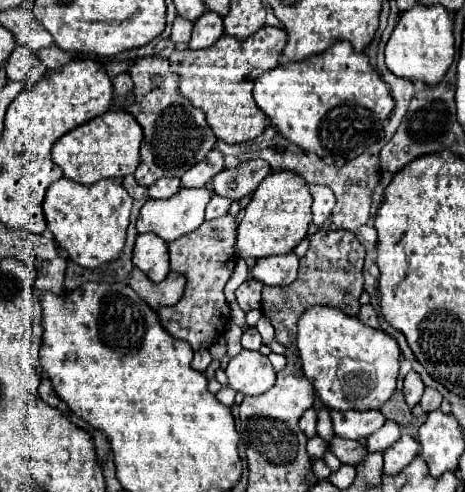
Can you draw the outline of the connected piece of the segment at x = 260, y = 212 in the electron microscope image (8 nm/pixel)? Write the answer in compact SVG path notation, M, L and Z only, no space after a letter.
M273 171L265 177L255 193L251 195L249 205L245 207L239 227L237 227L237 255L239 257L269 257L285 255L297 247L297 243L307 235L311 223L311 191L307 181L295 171Z

